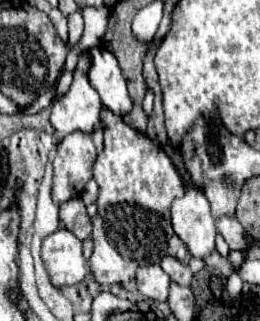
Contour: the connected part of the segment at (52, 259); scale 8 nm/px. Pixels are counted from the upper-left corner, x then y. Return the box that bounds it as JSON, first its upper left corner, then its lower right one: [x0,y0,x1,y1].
[41,227,89,287]

